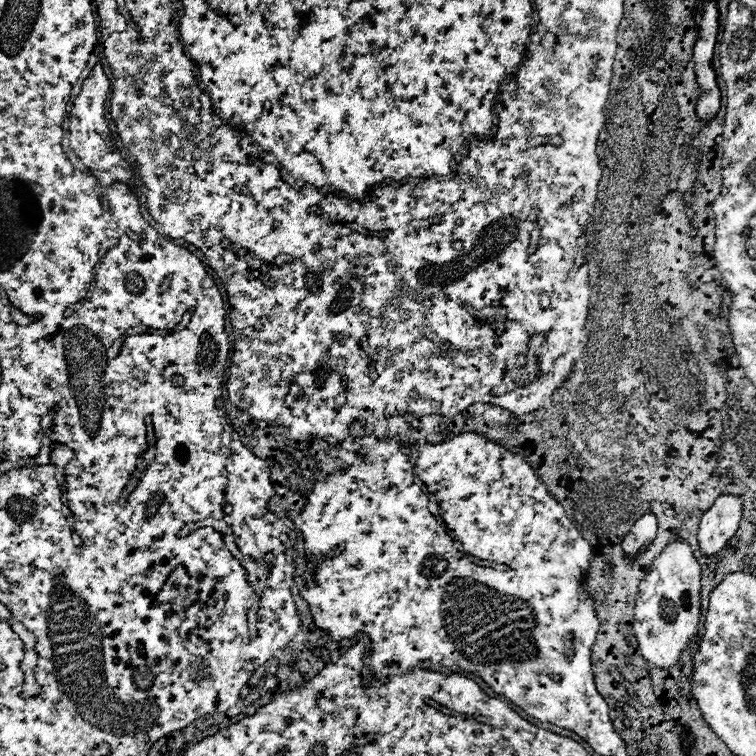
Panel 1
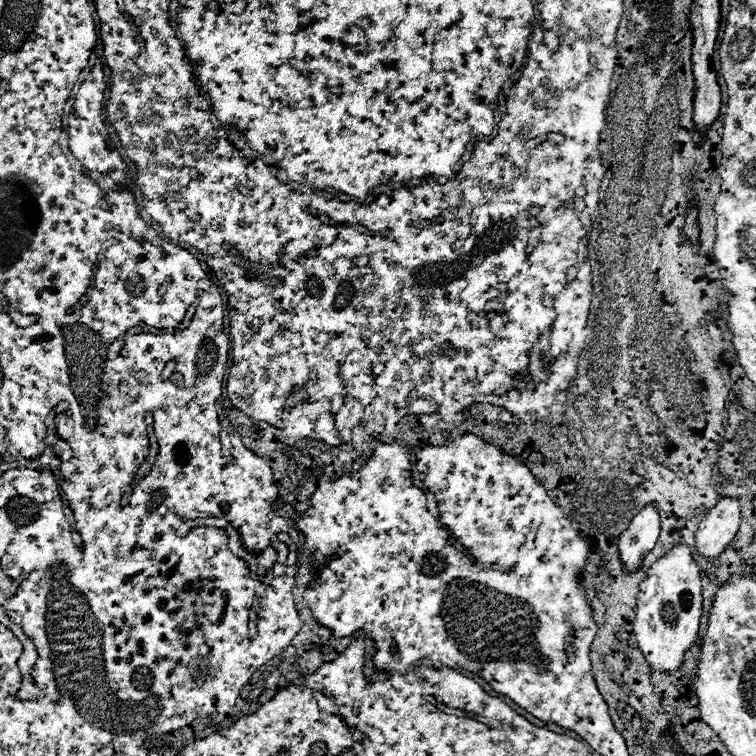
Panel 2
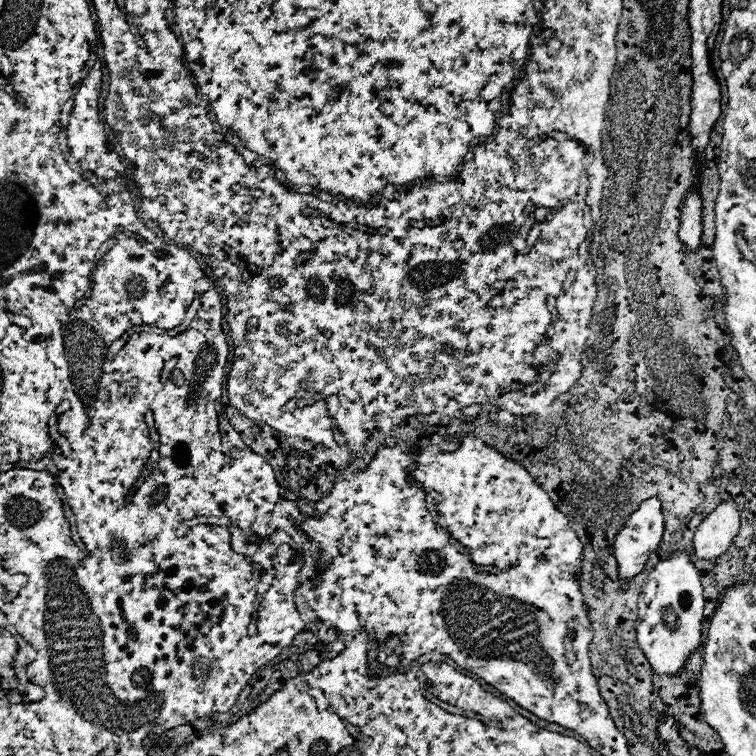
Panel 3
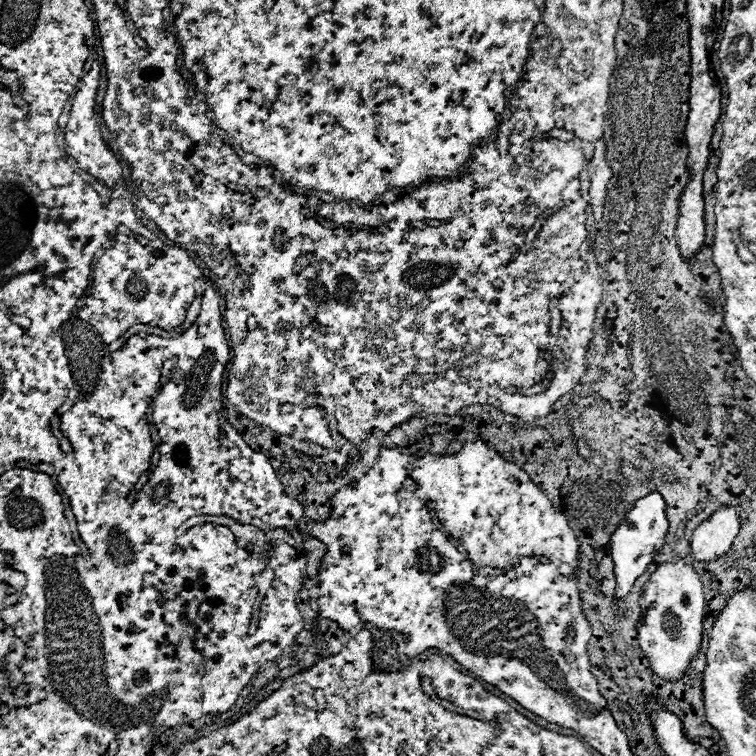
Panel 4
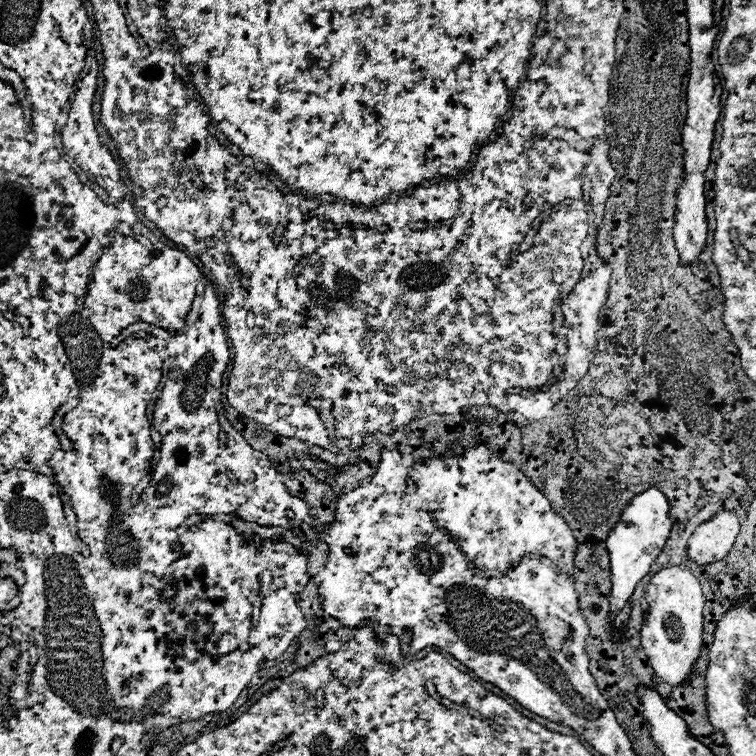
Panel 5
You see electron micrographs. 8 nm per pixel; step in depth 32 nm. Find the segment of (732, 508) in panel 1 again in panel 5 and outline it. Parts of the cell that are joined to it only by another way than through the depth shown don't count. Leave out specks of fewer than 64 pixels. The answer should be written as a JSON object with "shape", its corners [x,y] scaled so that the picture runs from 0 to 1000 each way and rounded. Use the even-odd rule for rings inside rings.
{"shape":[[[952,675],[942,688],[926,693],[910,714],[910,738],[923,746],[950,743],[971,722],[979,704],[976,683],[968,675]]]}

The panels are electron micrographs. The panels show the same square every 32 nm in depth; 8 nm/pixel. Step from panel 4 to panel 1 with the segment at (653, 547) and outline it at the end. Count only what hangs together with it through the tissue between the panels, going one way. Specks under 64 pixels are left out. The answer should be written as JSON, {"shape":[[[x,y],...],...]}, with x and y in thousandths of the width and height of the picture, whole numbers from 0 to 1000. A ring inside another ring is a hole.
{"shape":[[[854,677],[849,685],[841,688],[836,704],[825,712],[823,725],[825,725],[828,733],[833,733],[833,735],[841,733],[844,725],[860,720],[860,717],[868,712],[868,701],[870,701],[870,696],[868,696],[868,683],[865,683],[862,677]]]}

